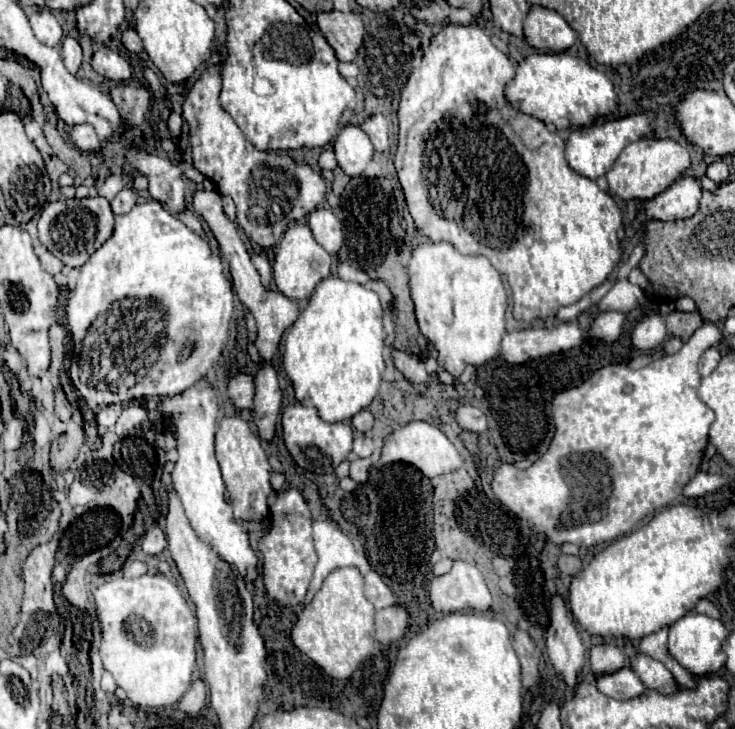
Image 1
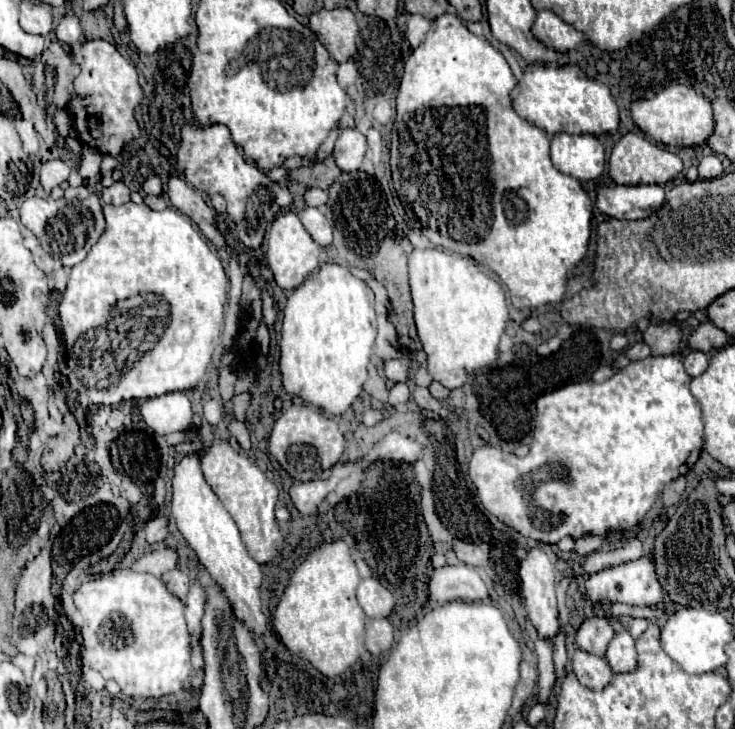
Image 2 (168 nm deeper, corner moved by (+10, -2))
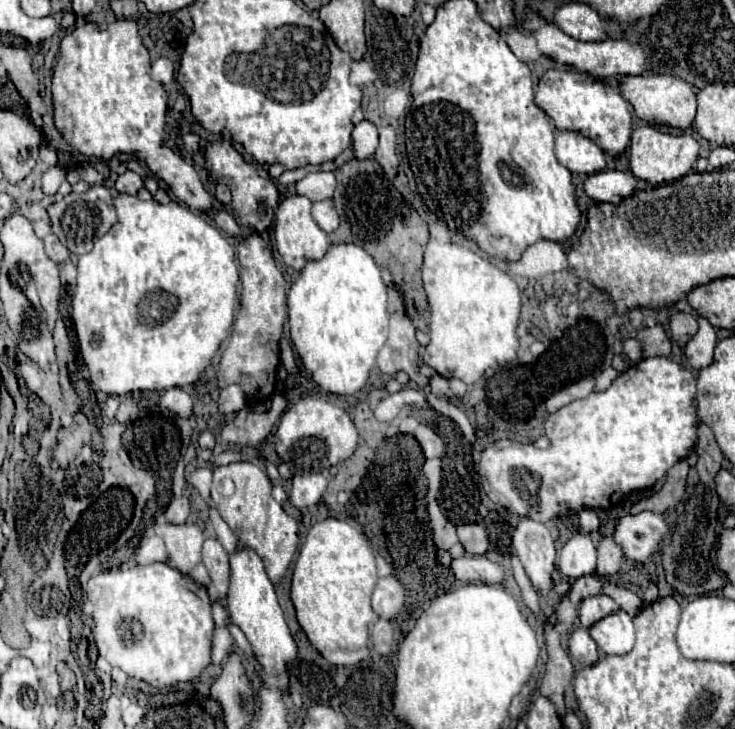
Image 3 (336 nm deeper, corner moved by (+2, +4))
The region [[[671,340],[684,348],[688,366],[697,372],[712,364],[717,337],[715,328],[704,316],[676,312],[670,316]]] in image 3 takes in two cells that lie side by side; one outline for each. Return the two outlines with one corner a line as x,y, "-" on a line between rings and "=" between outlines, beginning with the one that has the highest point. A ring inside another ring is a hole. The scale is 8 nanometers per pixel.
679,311
670,317
668,331
671,340
684,348
686,343
698,332
698,321
693,315
=
696,316
699,324
698,332
683,349
686,355
688,366
697,372
712,364
714,360
714,350
716,349
717,337
715,328
704,316

